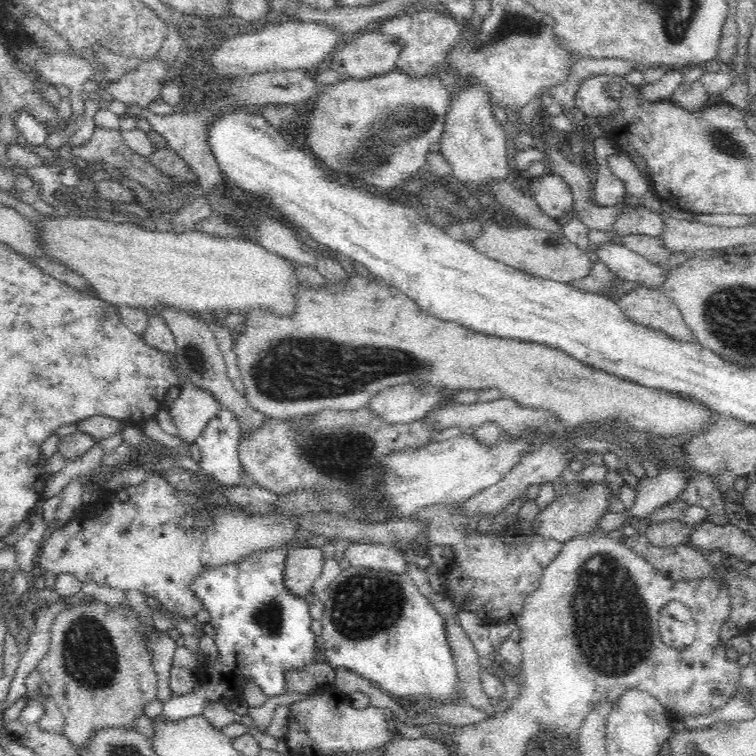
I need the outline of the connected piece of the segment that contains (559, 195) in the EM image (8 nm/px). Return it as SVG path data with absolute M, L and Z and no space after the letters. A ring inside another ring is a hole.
M550 172L544 173L543 177L531 179L529 191L544 214L552 218L562 220L574 208L570 185Z

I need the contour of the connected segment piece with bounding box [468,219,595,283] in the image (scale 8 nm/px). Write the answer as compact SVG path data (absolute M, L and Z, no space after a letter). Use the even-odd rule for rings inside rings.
M489 219L485 220L482 226L482 234L476 240L468 240L468 243L491 259L534 276L561 283L586 278L595 261L591 252L583 251L579 246L570 242L564 234L554 234L531 226L516 225L516 223L496 223Z

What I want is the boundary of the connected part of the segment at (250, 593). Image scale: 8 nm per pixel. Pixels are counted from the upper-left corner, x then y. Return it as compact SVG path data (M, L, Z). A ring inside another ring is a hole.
M290 548L254 552L242 558L238 564L222 564L217 568L207 569L197 580L190 584L190 589L198 600L202 601L204 609L210 614L209 622L215 630L218 656L208 660L206 666L195 668L195 678L198 686L185 695L172 694L168 702L163 703L161 718L164 720L184 720L190 716L202 714L204 705L211 702L222 702L225 706L232 700L243 698L243 684L254 681L264 691L266 697L278 696L284 693L283 670L300 668L313 662L323 660L320 656L319 638L312 631L312 618L308 611L306 599L294 596L284 584L285 560Z

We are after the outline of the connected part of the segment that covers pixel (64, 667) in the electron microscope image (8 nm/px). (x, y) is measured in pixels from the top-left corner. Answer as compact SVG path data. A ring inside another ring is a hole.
M91 599L92 603L82 603L81 605L78 601L72 602L67 609L60 611L56 615L49 632L51 638L49 649L37 666L41 673L42 680L46 681L51 688L51 696L54 702L59 706L61 713L64 715L63 730L61 733L67 739L70 739L70 742L79 749L86 747L86 744L88 744L92 736L94 736L94 732L98 732L98 730L102 730L102 728L136 728L134 720L136 720L138 716L144 715L144 706L157 698L159 689L158 675L153 667L151 652L148 648L149 640L147 640L147 634L150 631L156 631L156 629L154 630L151 627L142 625L137 615L130 610L126 601L124 604L120 604L118 608L112 608L109 604L104 604L100 600Z

